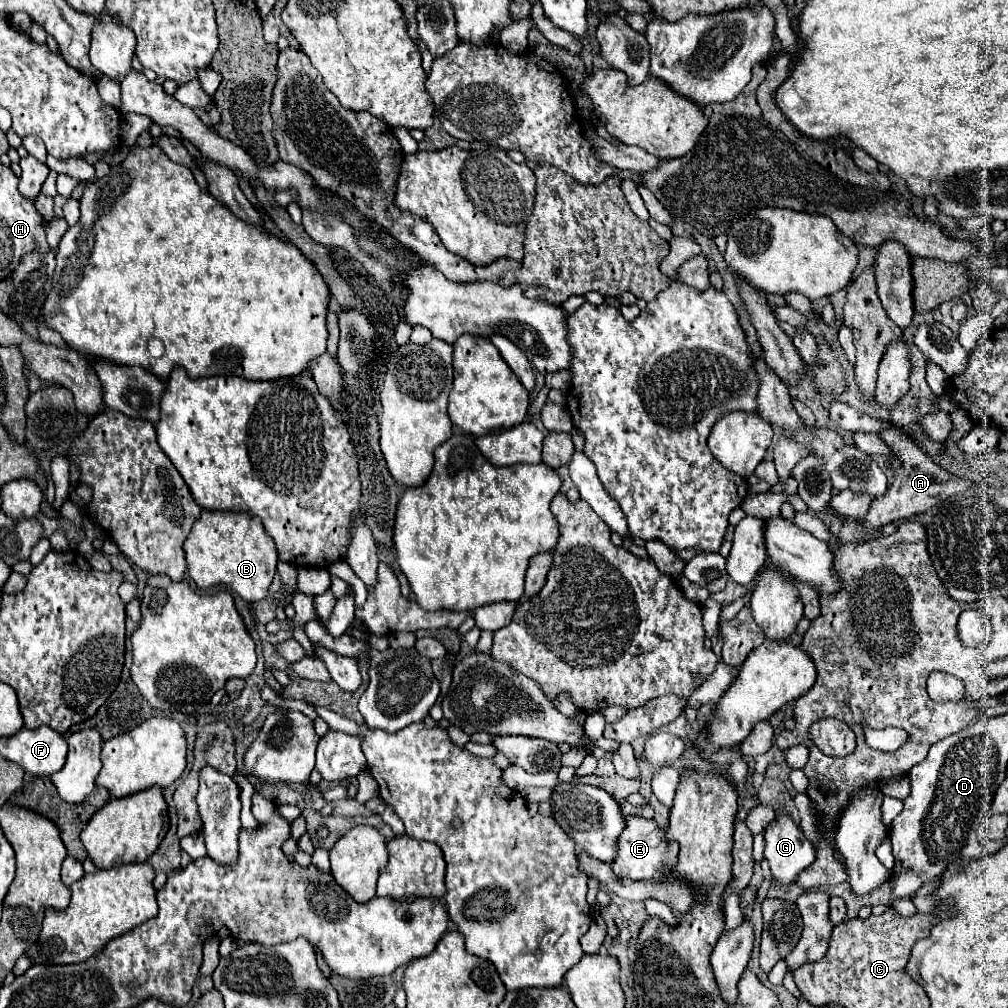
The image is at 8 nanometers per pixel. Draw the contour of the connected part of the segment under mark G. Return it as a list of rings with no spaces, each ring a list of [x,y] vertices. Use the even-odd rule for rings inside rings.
[[[783,811],[783,817],[775,817],[771,823],[763,827],[765,835],[765,859],[769,861],[771,873],[779,883],[793,883],[793,879],[815,861],[815,847],[805,837],[801,827]]]

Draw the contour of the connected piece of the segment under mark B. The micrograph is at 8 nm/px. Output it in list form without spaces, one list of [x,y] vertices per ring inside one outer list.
[[[203,511],[183,543],[187,571],[199,589],[227,585],[245,601],[259,601],[275,575],[277,549],[265,533],[261,519],[241,511]]]

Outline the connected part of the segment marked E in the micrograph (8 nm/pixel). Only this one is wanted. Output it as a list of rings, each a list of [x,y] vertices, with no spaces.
[[[635,815],[625,817],[625,829],[621,831],[617,839],[617,857],[611,863],[611,869],[617,877],[647,879],[647,881],[665,879],[671,875],[669,869],[675,859],[677,859],[677,845],[665,839],[665,833],[657,827],[655,821],[645,819],[645,817],[635,817]]]

